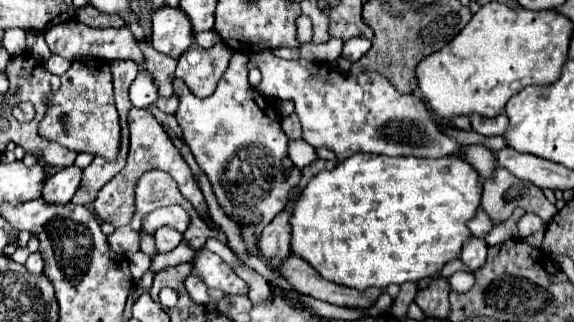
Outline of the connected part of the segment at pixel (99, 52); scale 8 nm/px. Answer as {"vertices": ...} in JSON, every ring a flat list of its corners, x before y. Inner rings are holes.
{"vertices":[[73,20,73,22,57,24,57,26,49,28,44,32,44,38,52,54,63,56,67,60,93,56,93,58,105,58,105,60,133,60,139,66,145,64,145,56,127,26,123,26,119,30,115,30,115,28,93,30,93,28]]}

